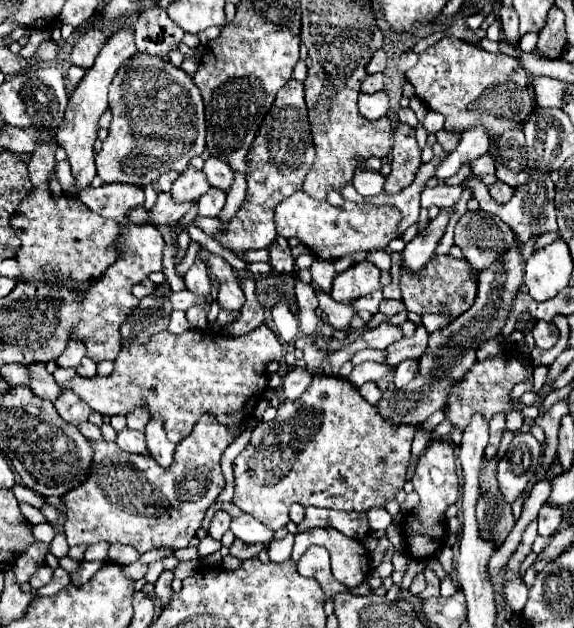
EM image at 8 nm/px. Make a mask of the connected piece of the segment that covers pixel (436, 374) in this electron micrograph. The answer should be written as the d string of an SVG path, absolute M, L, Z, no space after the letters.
M515 238L515 244L505 250L489 268L481 270L477 276L477 298L475 304L461 314L457 320L453 320L449 326L435 330L429 336L427 350L419 358L419 372L413 382L409 382L401 392L393 392L389 398L389 392L383 394L381 402L377 404L381 416L389 416L395 424L421 424L425 422L435 410L441 410L447 402L449 390L465 378L465 374L471 370L471 366L477 362L475 352L481 348L483 342L489 338L497 338L501 328L505 326L513 300L523 286L525 276L525 258L521 256L521 242Z

